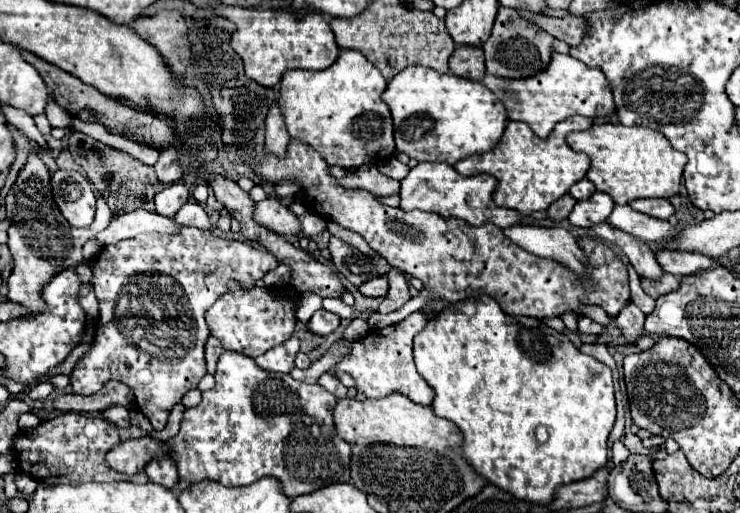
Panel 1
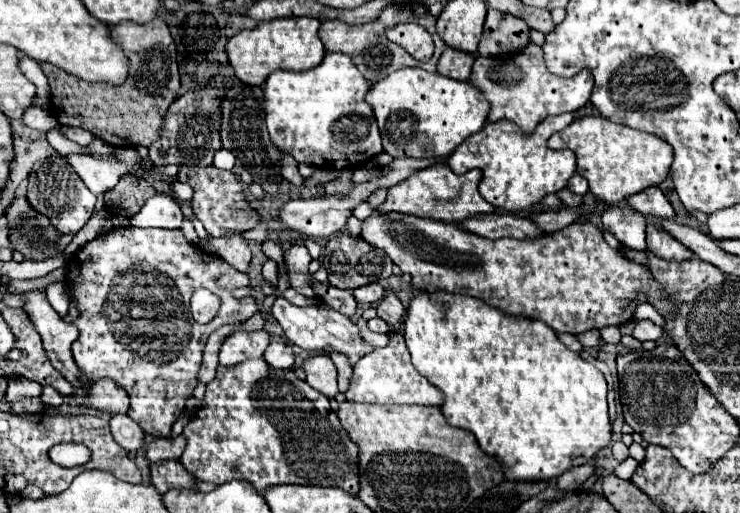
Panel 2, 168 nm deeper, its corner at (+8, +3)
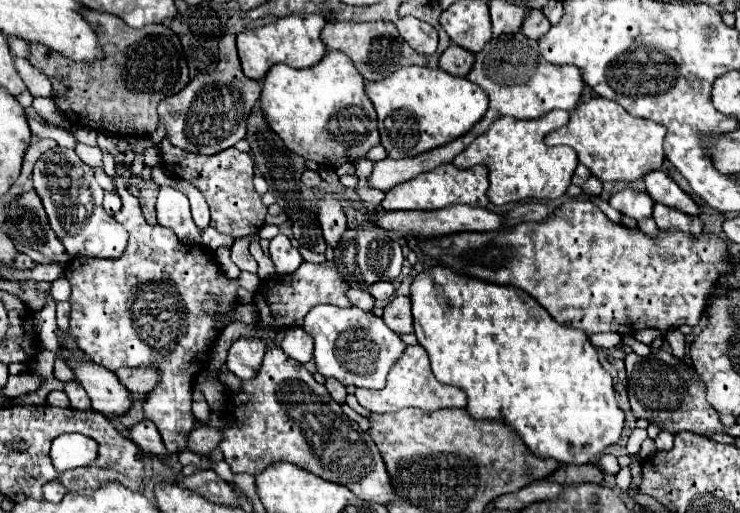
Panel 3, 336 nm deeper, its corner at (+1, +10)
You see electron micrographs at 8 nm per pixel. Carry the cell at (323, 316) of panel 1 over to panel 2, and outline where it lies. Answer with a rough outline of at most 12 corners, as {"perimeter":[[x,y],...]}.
{"perimeter":[[275,299],[271,313],[305,351],[345,353],[375,347],[347,315]]}

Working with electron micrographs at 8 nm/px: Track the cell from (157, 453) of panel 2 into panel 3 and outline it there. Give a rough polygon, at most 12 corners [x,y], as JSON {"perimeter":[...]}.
{"perimeter":[[194,428],[188,450],[210,454],[218,446],[218,428]]}

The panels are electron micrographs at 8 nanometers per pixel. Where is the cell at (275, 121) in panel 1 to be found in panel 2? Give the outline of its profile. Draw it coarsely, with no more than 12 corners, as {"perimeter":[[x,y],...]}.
{"perimeter":[[283,155],[281,175],[293,183],[303,185],[297,171],[297,161]]}

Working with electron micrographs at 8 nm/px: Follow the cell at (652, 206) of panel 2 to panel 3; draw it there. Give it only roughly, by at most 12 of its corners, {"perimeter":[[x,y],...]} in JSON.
{"perimeter":[[664,172],[644,178],[646,192],[690,216],[700,214],[696,202]]}

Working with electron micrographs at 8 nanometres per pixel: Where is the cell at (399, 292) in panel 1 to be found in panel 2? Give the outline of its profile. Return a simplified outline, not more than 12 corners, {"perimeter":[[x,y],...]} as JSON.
{"perimeter":[[393,293],[377,305],[389,333],[401,331],[405,307]]}

